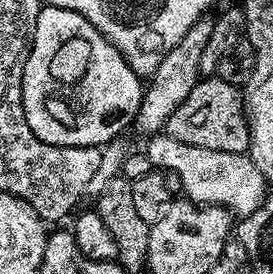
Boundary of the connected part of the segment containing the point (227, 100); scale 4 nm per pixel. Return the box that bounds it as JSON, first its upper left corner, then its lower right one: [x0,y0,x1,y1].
[165,76,251,154]

